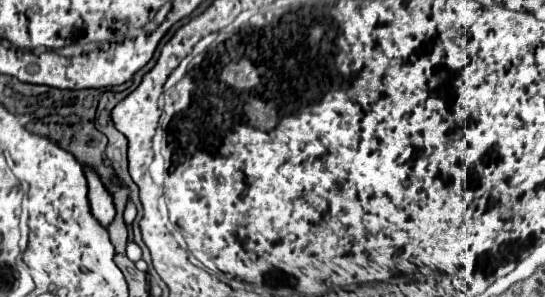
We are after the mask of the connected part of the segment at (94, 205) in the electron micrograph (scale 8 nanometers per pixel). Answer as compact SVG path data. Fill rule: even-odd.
M84 170L86 172L86 178L88 178L88 200L90 200L90 208L92 208L92 214L94 218L102 224L102 226L108 226L116 214L114 210L114 204L112 204L112 198L110 194L106 192L104 184L100 182L100 178L96 176L94 170Z

